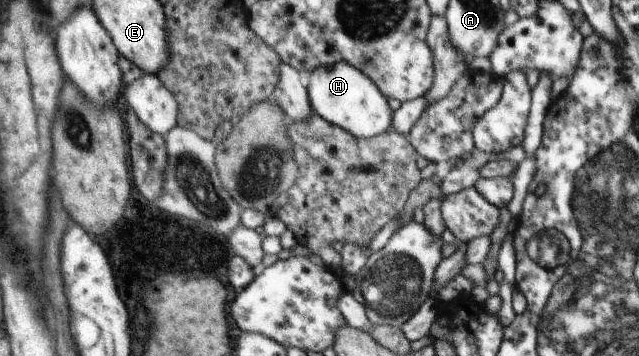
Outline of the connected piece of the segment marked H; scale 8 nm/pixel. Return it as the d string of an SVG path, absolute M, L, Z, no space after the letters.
M334 62L332 66L320 66L311 72L307 88L309 101L314 113L350 132L355 138L370 138L392 128L394 112L388 98L380 88L358 68L350 63Z

